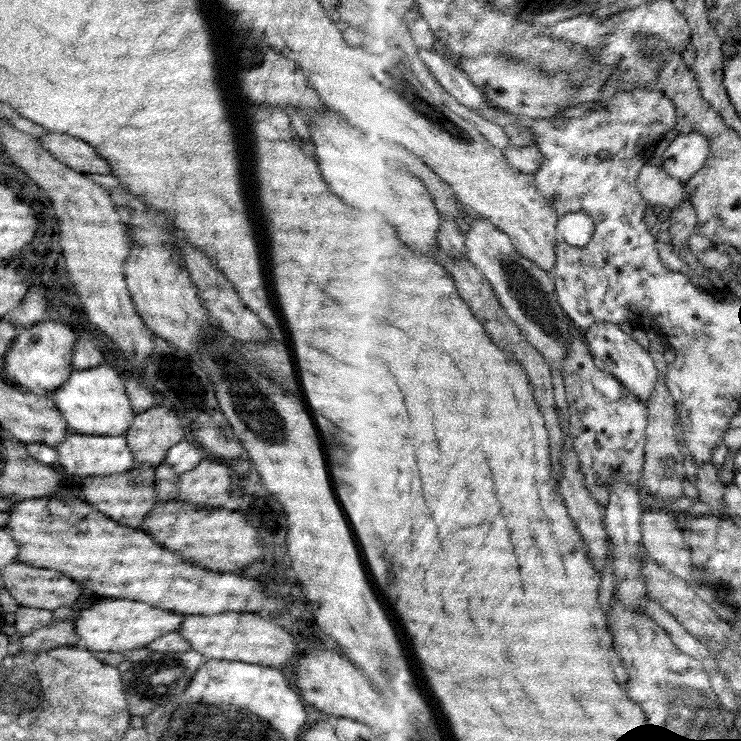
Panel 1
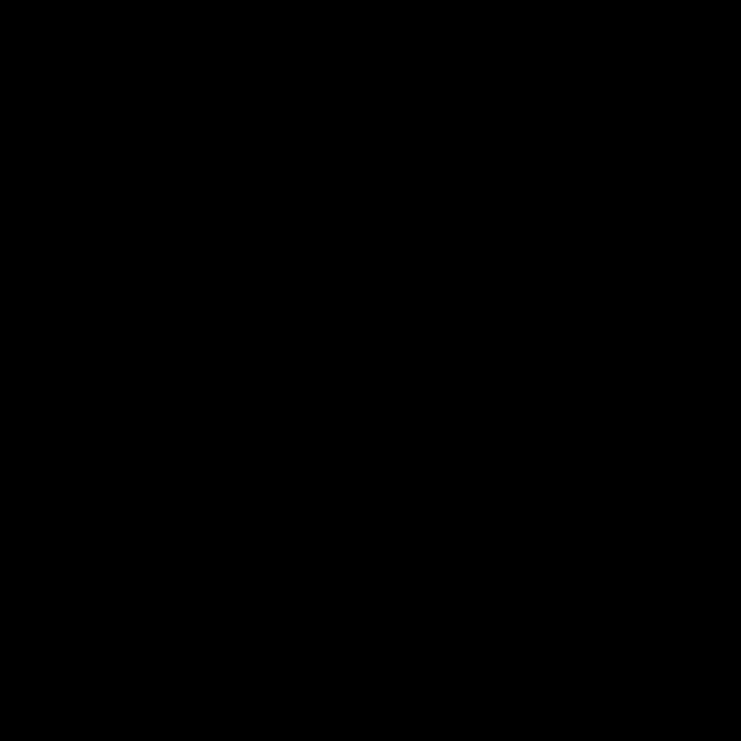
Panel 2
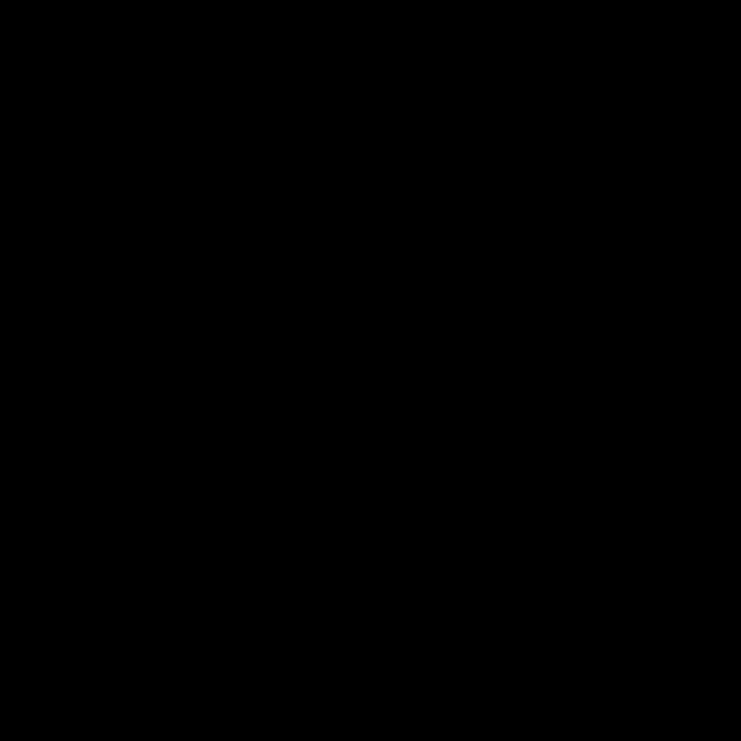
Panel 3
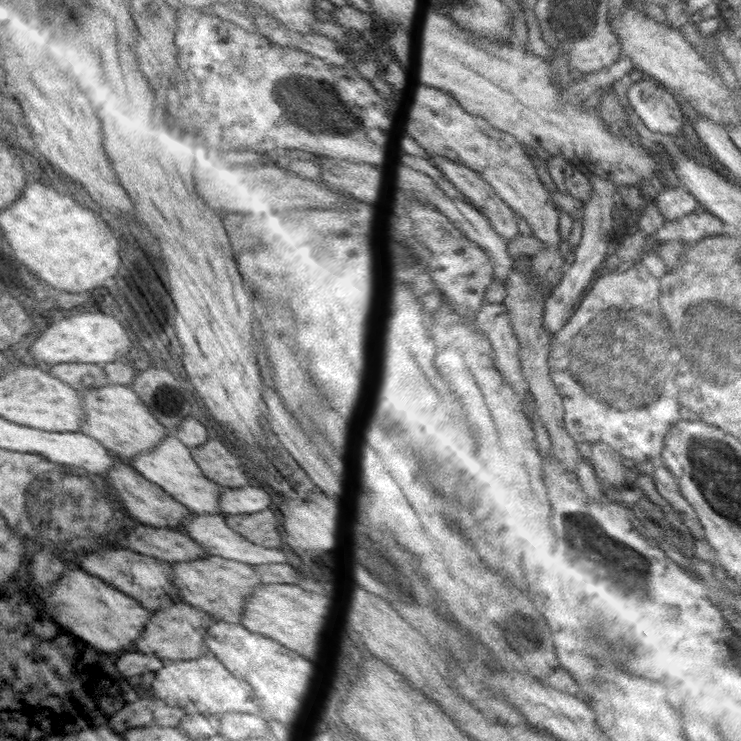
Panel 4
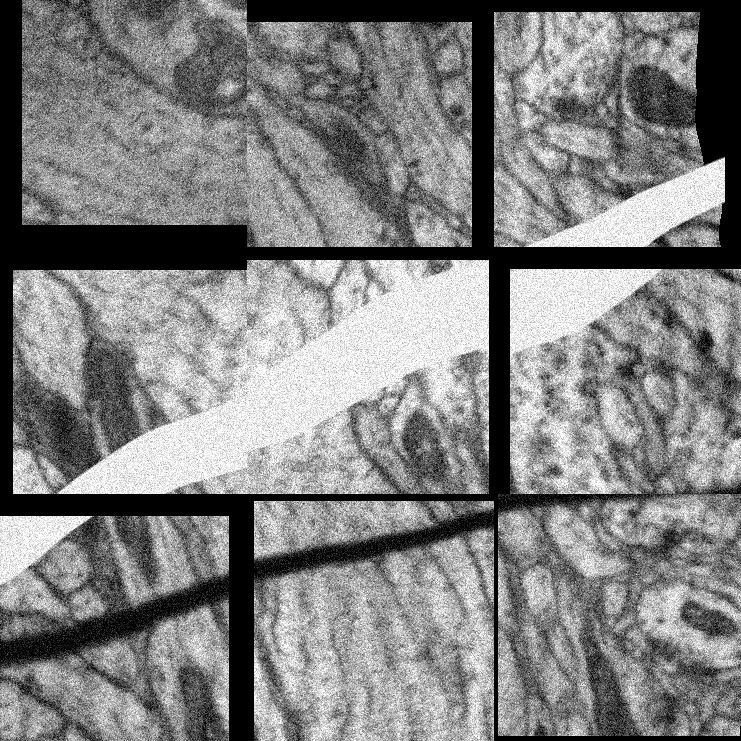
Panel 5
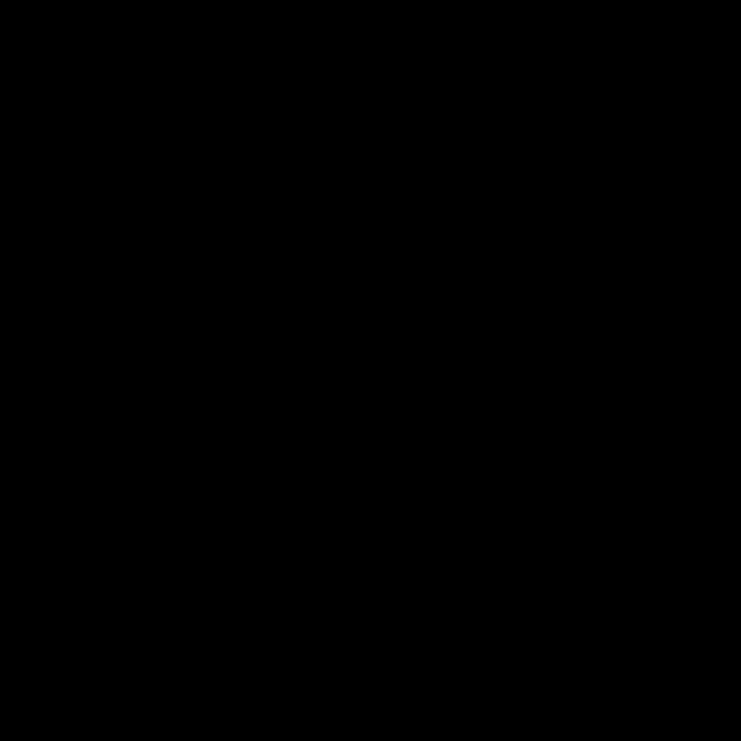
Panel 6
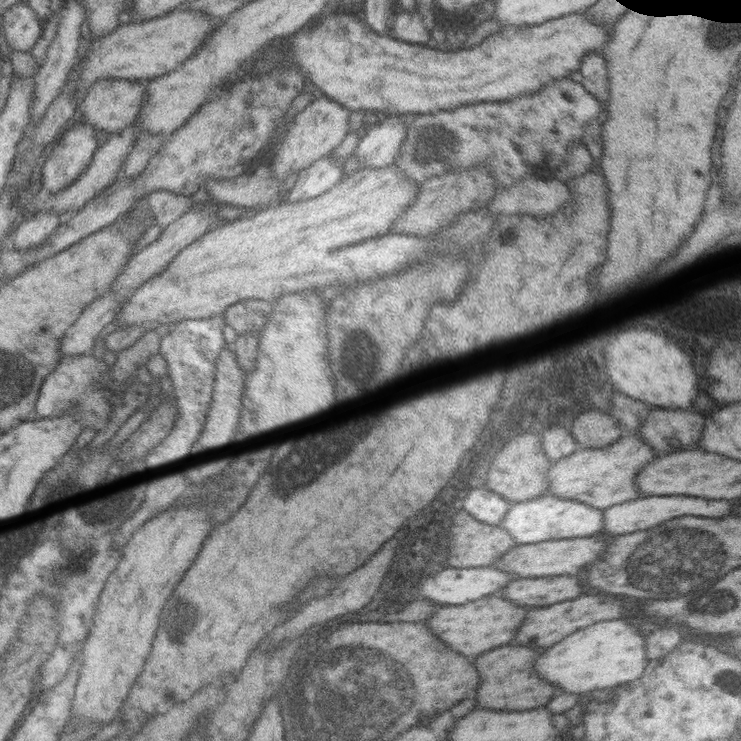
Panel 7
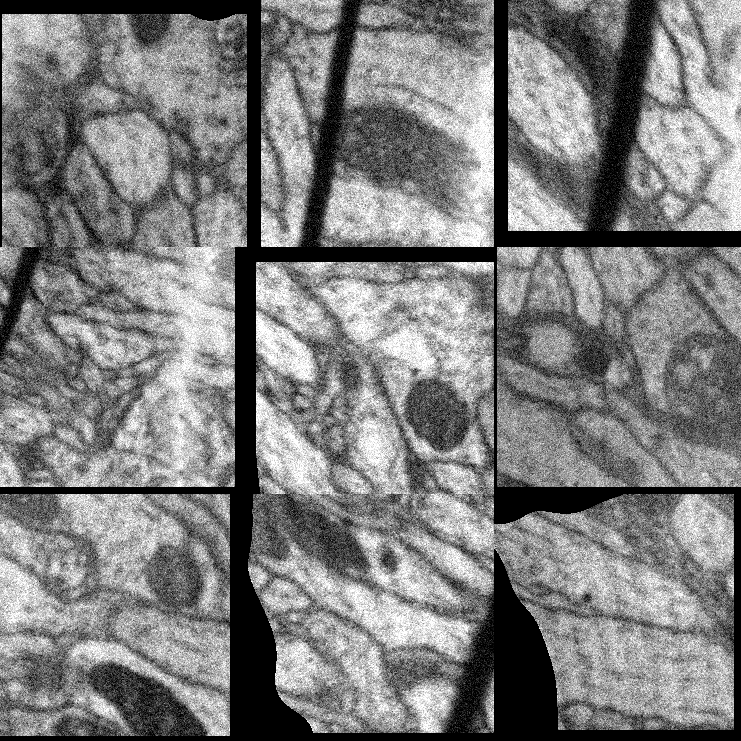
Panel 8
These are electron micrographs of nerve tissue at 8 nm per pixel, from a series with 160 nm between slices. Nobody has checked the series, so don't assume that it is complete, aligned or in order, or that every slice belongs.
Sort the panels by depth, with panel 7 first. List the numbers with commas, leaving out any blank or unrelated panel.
7, 8, 4, 5, 1

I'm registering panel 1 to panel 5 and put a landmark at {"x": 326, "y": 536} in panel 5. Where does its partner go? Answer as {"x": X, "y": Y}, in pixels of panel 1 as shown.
{"x": 399, "y": 349}

